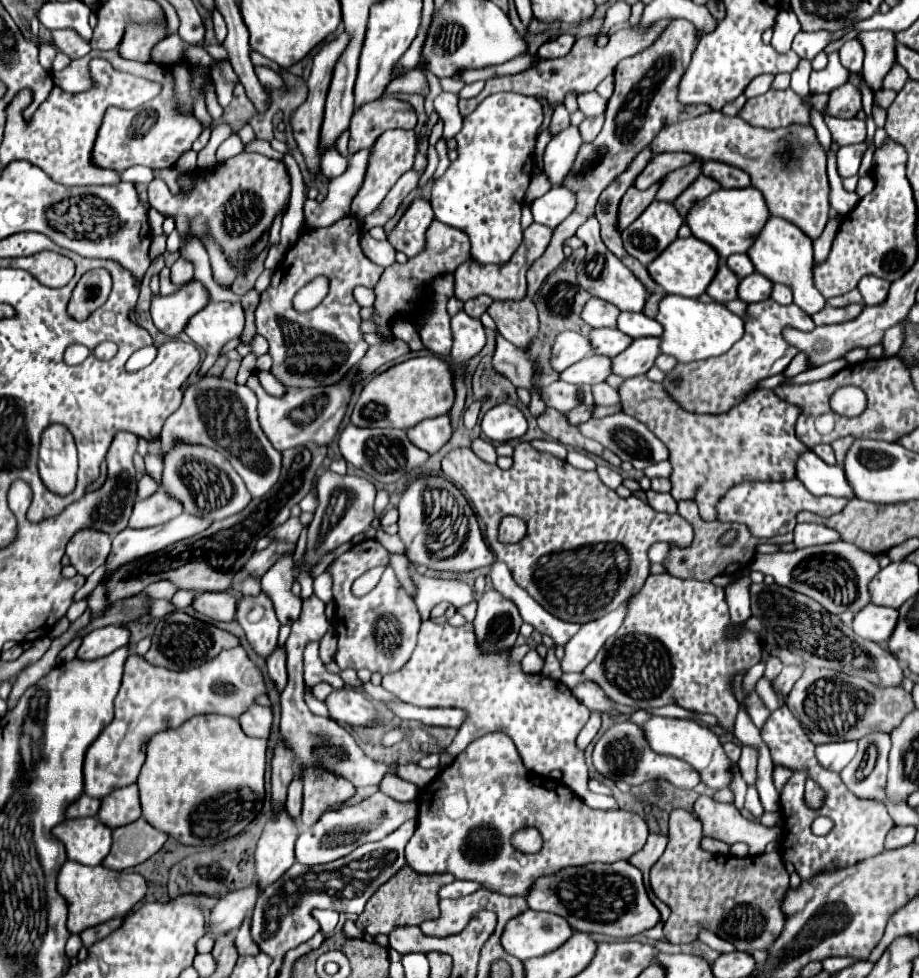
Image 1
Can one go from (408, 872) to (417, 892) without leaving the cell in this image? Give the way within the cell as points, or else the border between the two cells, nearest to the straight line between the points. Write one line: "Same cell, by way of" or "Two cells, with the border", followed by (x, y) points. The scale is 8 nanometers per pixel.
Same cell, by way of (416, 882)

